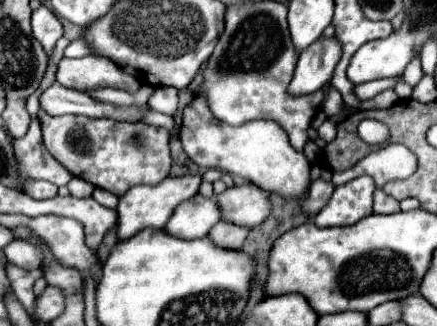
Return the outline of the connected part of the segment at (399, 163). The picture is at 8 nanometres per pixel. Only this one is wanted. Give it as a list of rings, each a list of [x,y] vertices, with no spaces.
[[[387,144],[385,148],[367,154],[353,168],[345,172],[333,172],[333,184],[341,186],[353,178],[367,174],[375,180],[375,188],[383,188],[391,180],[409,178],[415,170],[417,170],[417,158],[411,150],[407,150],[407,146]]]

